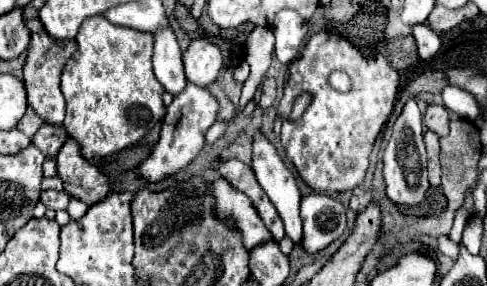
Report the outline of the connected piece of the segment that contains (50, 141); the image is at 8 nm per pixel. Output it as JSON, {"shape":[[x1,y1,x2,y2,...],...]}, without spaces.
{"shape":[[44,124,38,134,32,138,32,142,40,148,40,152,46,156,46,158,56,158,58,150,62,148,64,140,68,138,66,130,62,124]]}

